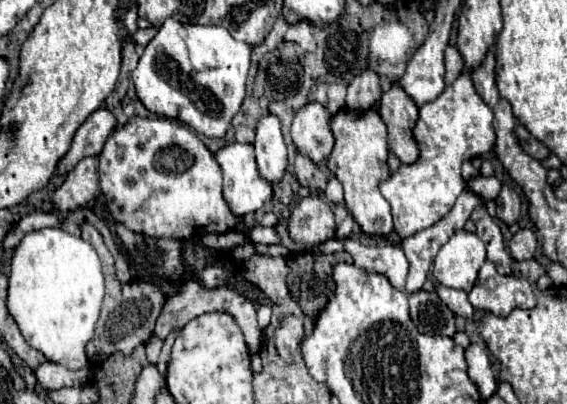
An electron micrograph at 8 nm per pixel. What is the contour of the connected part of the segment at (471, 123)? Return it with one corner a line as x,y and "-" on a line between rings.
461,73
435,101
419,109
415,141
421,153
417,163
401,165
397,173
391,173
391,177
379,185
383,197
391,205
395,233
401,239
411,237
445,217
459,193
467,189
467,183
461,177
461,163
495,147
493,111
477,95
469,73

